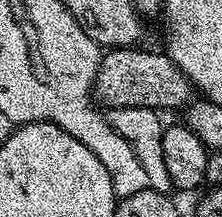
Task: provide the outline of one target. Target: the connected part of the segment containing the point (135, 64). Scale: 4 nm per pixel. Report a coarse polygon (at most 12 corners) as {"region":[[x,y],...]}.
{"region":[[108,49],[94,97],[180,109],[194,86],[167,52]]}

